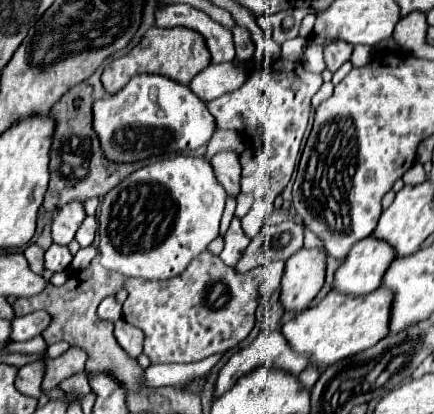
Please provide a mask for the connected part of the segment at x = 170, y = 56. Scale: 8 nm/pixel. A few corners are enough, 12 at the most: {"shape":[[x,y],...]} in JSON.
{"shape":[[152,25],[102,73],[106,93],[132,75],[188,85],[210,63],[204,37]]}

